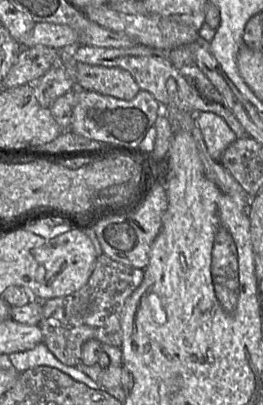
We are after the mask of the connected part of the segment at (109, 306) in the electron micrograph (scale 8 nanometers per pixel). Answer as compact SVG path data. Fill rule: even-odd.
M105 254L96 258L91 276L78 291L42 301L43 314L38 324L42 343L67 366L82 363L82 346L91 339L102 344L121 347L121 314L126 299L139 287L144 270L113 261Z

